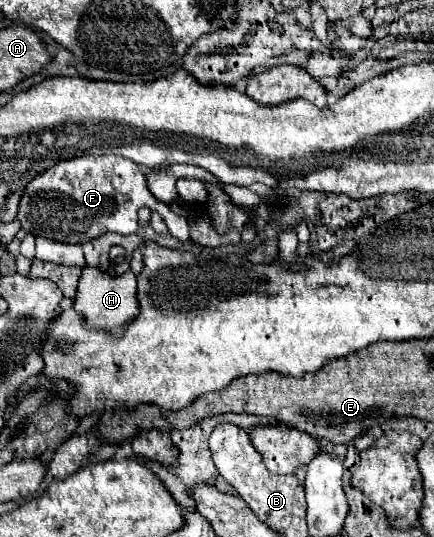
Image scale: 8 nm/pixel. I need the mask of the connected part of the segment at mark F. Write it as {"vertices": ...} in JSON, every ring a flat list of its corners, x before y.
{"vertices":[[111,154,77,156,57,162,27,184,27,190,19,200,17,222,27,234,43,236,57,242,79,244,93,240,105,232,135,234,139,228,137,210,141,206,157,210,165,218,167,228,175,238,179,238,181,242,189,238,187,218,171,212,167,204,155,200,155,196,147,190,147,180,141,168,135,166,135,162,127,162,127,158]]}

